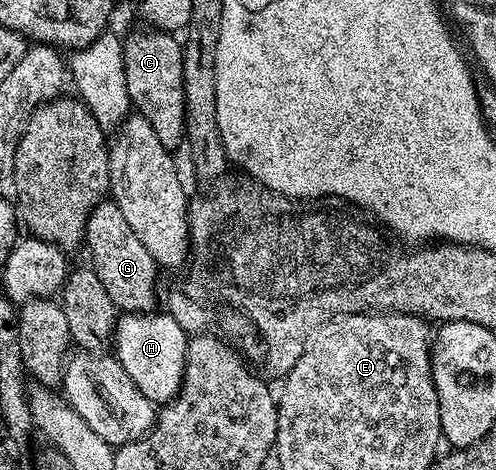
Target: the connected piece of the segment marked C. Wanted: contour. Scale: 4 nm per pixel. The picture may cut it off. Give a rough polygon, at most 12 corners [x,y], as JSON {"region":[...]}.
{"region":[[149,26],[123,39],[133,109],[163,146],[185,141],[183,45]]}

